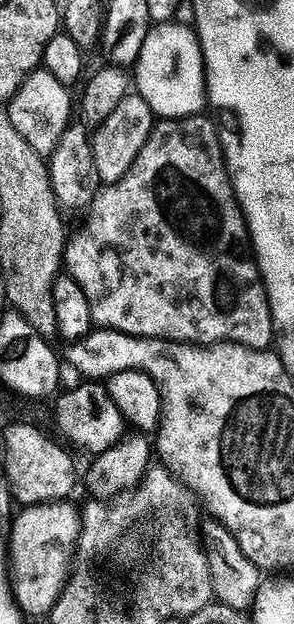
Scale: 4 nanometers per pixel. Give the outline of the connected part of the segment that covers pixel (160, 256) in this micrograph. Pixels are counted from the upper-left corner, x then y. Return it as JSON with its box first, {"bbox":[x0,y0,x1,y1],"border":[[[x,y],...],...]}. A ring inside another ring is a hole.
{"bbox":[64,115,271,345],"border":[[[206,115],[187,117],[179,120],[166,134],[162,141],[155,140],[146,146],[142,156],[138,158],[137,168],[116,185],[109,186],[106,198],[101,198],[97,206],[98,214],[90,225],[90,234],[73,234],[67,244],[64,258],[68,273],[82,285],[91,303],[91,313],[94,315],[95,326],[104,329],[114,329],[118,333],[127,333],[133,337],[149,337],[151,341],[180,341],[187,345],[217,345],[228,342],[231,337],[266,337],[266,309],[271,301],[262,301],[262,296],[268,289],[250,287],[247,295],[242,298],[246,305],[246,313],[232,313],[230,301],[230,317],[226,313],[218,313],[218,305],[214,305],[214,261],[210,257],[202,257],[198,249],[190,249],[182,237],[178,237],[178,229],[166,221],[166,213],[162,209],[170,209],[170,205],[178,205],[182,201],[182,193],[190,197],[202,197],[202,209],[210,213],[214,209],[214,217],[218,217],[218,257],[222,261],[234,261],[230,253],[226,253],[226,245],[234,241],[234,237],[242,237],[242,228],[248,224],[245,212],[236,196],[235,189],[222,189],[222,193],[210,193],[210,173],[222,173],[228,168],[228,161],[218,161],[218,157],[198,157],[198,153],[186,153],[186,157],[178,157],[182,153],[182,145],[178,141],[214,141],[220,132],[218,125],[213,125]],[[154,185],[174,185],[174,197],[158,197],[158,189]]]}

